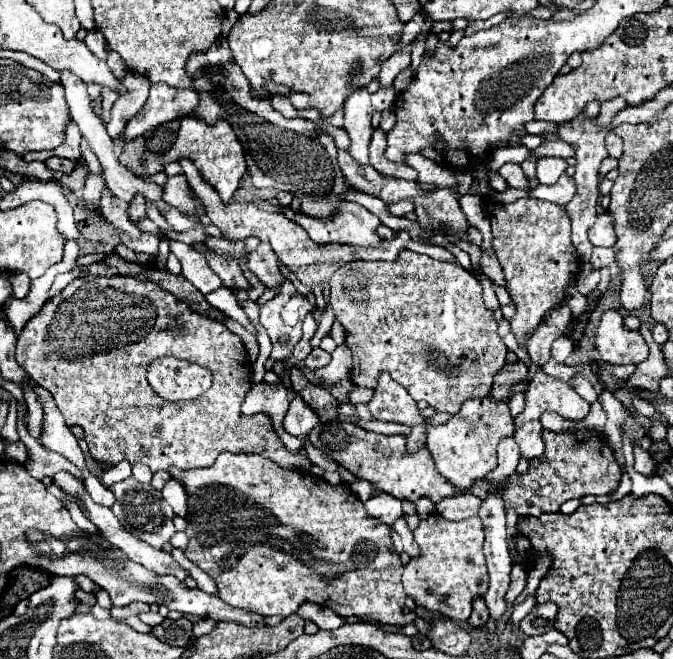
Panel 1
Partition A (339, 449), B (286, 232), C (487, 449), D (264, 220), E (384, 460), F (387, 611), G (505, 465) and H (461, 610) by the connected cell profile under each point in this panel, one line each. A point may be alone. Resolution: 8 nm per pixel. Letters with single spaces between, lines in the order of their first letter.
A E
B D
C
F
G
H

